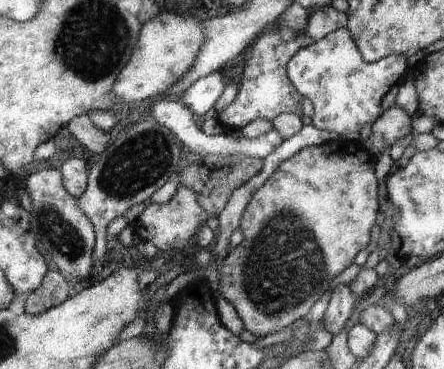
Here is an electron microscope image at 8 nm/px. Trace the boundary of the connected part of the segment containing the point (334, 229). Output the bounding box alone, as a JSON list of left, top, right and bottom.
[220,139,379,338]

